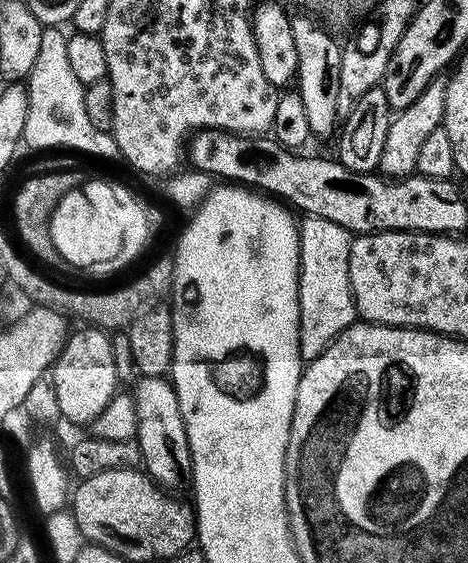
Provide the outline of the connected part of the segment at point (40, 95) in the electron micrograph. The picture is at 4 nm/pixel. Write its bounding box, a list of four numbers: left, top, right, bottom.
[24,25,115,155]

